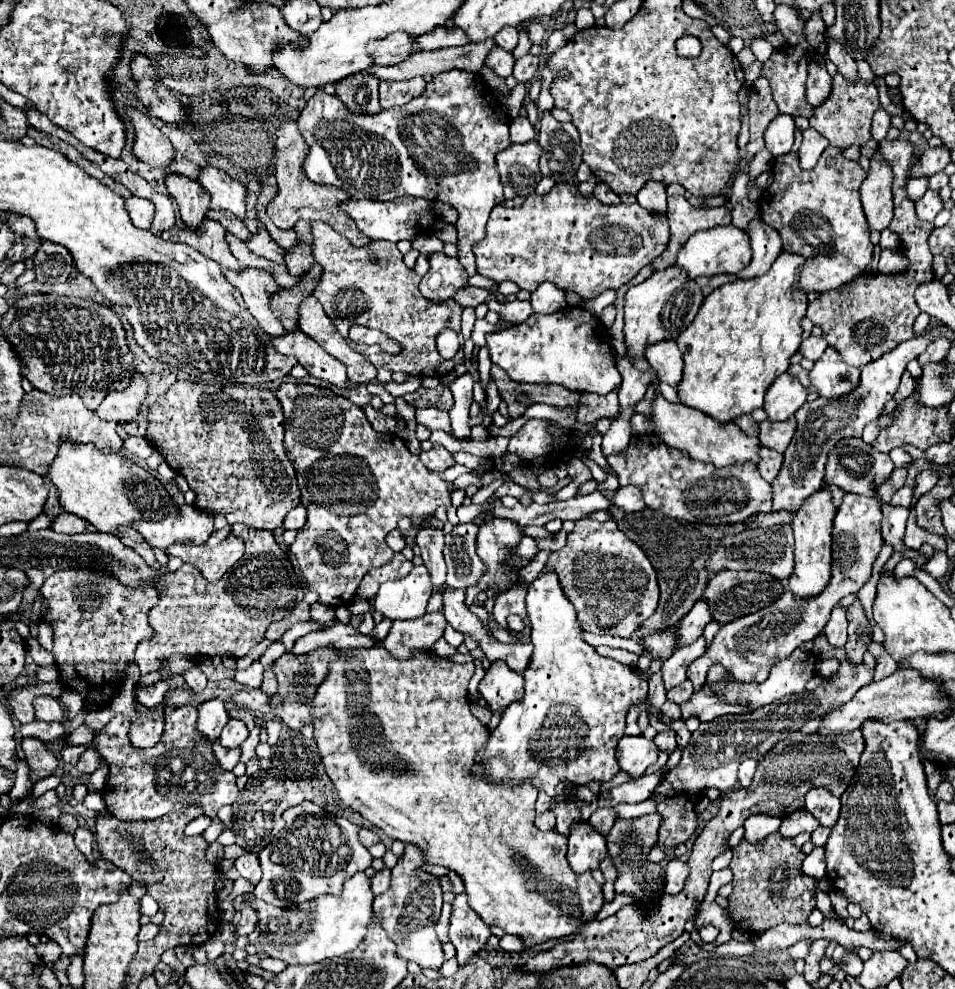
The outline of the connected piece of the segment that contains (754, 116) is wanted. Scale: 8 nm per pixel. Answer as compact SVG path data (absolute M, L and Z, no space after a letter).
M759 77L749 91L749 133L751 133L751 139L745 147L749 155L755 155L765 147L763 133L765 133L767 125L777 115L779 115L779 109L773 101L771 87L763 77Z

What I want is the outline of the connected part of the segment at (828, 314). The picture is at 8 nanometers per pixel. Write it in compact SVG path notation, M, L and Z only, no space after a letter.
M883 139L877 143L877 151L887 159L889 167L893 169L893 203L895 203L895 217L889 229L899 235L901 245L899 251L907 257L907 267L899 273L885 275L885 273L863 273L855 277L855 281L847 283L843 289L831 289L821 293L815 301L807 307L807 317L813 325L823 329L823 337L829 345L835 345L839 355L845 363L855 365L861 369L863 365L879 359L881 355L895 349L899 343L915 337L913 321L921 313L915 305L915 289L933 279L933 255L929 251L927 239L935 229L933 223L925 223L917 219L915 203L909 199L905 185L909 177L909 165L913 163L913 145L903 139Z

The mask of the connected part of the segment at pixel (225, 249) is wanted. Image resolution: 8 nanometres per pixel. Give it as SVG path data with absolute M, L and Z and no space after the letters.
M205 219L205 223L193 231L193 229L183 229L183 235L179 235L179 229L173 227L169 231L163 231L163 239L165 241L175 241L175 243L187 243L189 247L197 249L201 255L213 259L215 263L219 263L221 267L227 267L231 271L239 271L239 263L235 261L235 257L229 251L229 245L225 241L227 231L211 219Z

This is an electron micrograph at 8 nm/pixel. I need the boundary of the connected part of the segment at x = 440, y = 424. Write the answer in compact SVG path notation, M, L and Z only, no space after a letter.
M419 409L417 411L417 423L425 425L429 429L441 429L449 435L451 433L451 423L449 423L449 413L447 411L439 411L439 409Z

